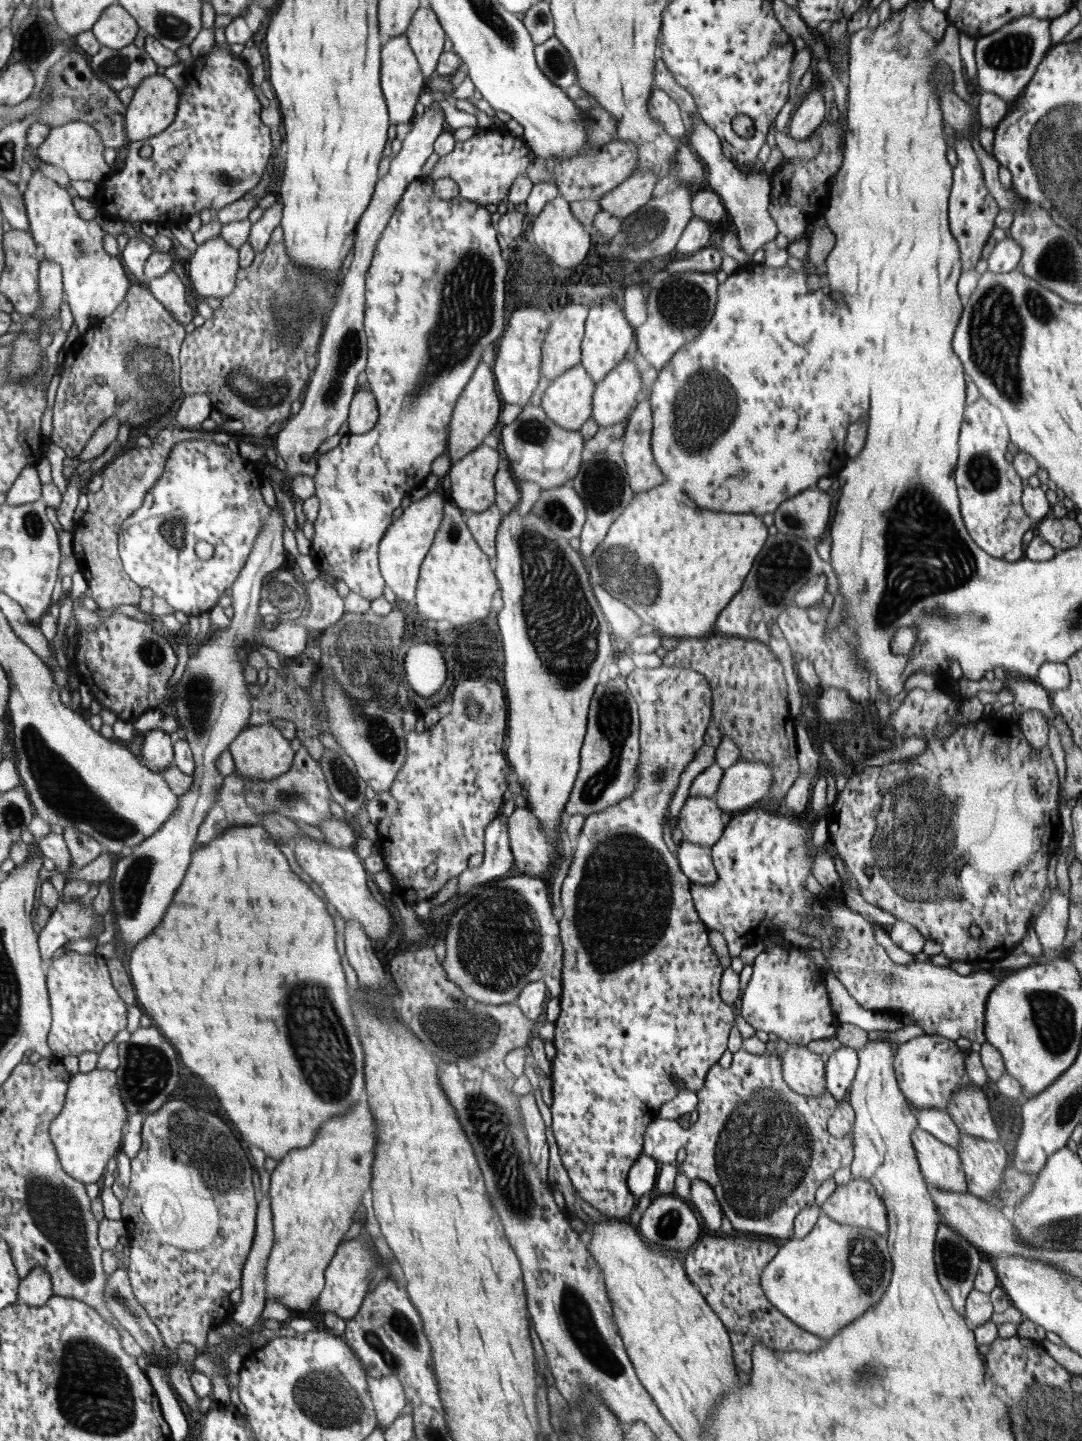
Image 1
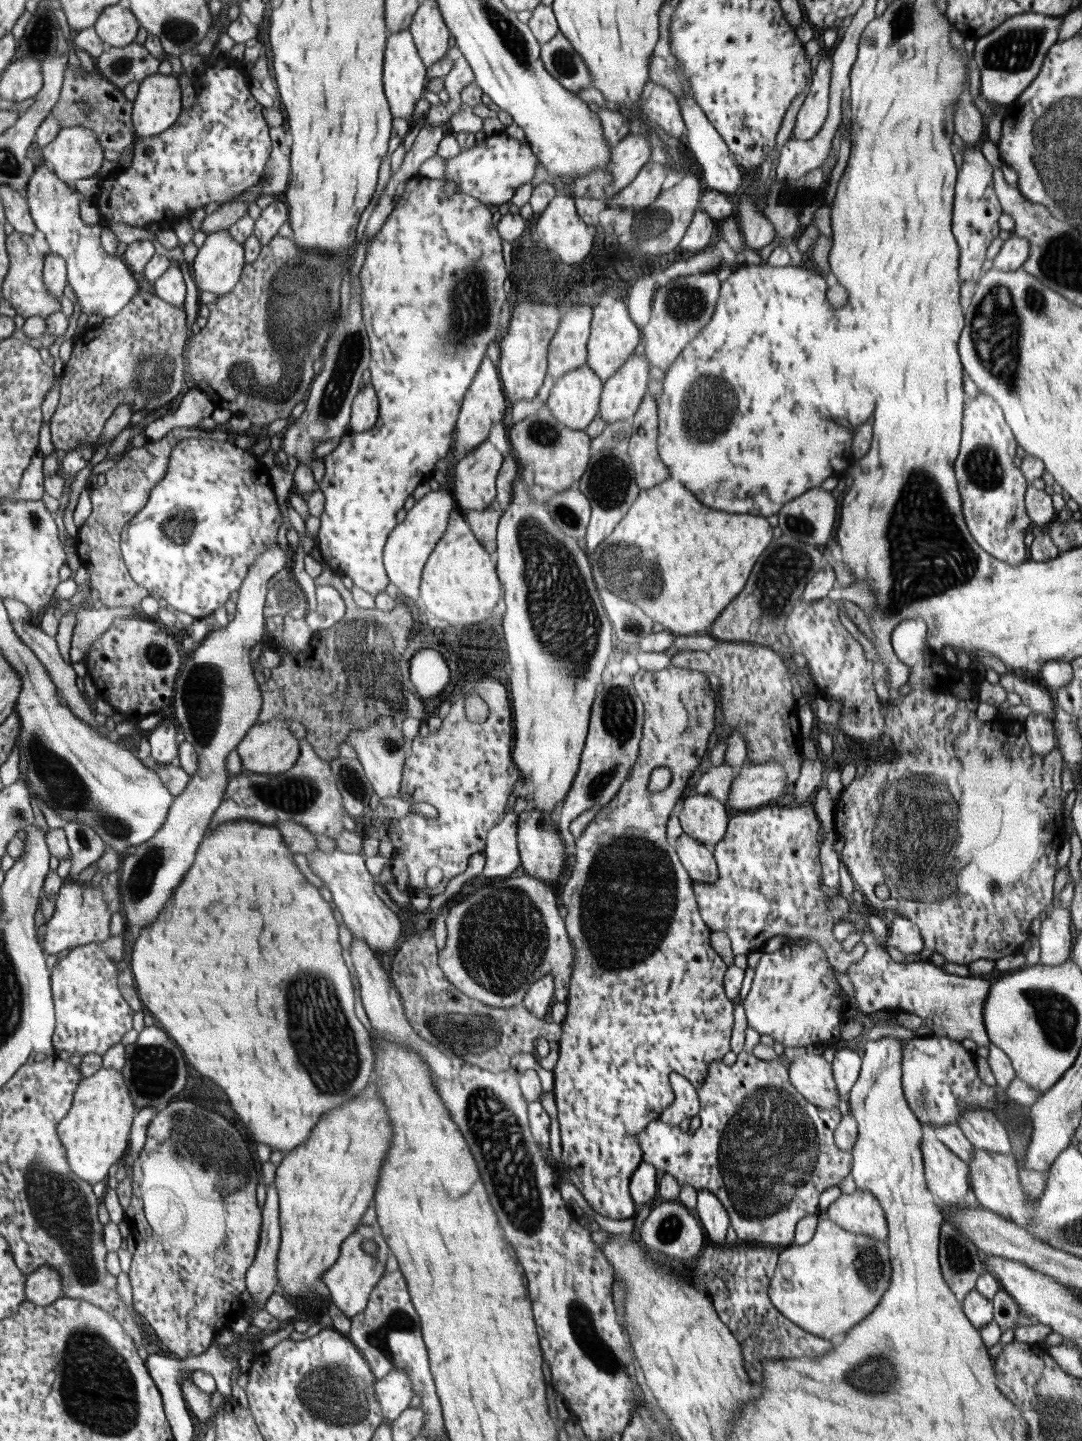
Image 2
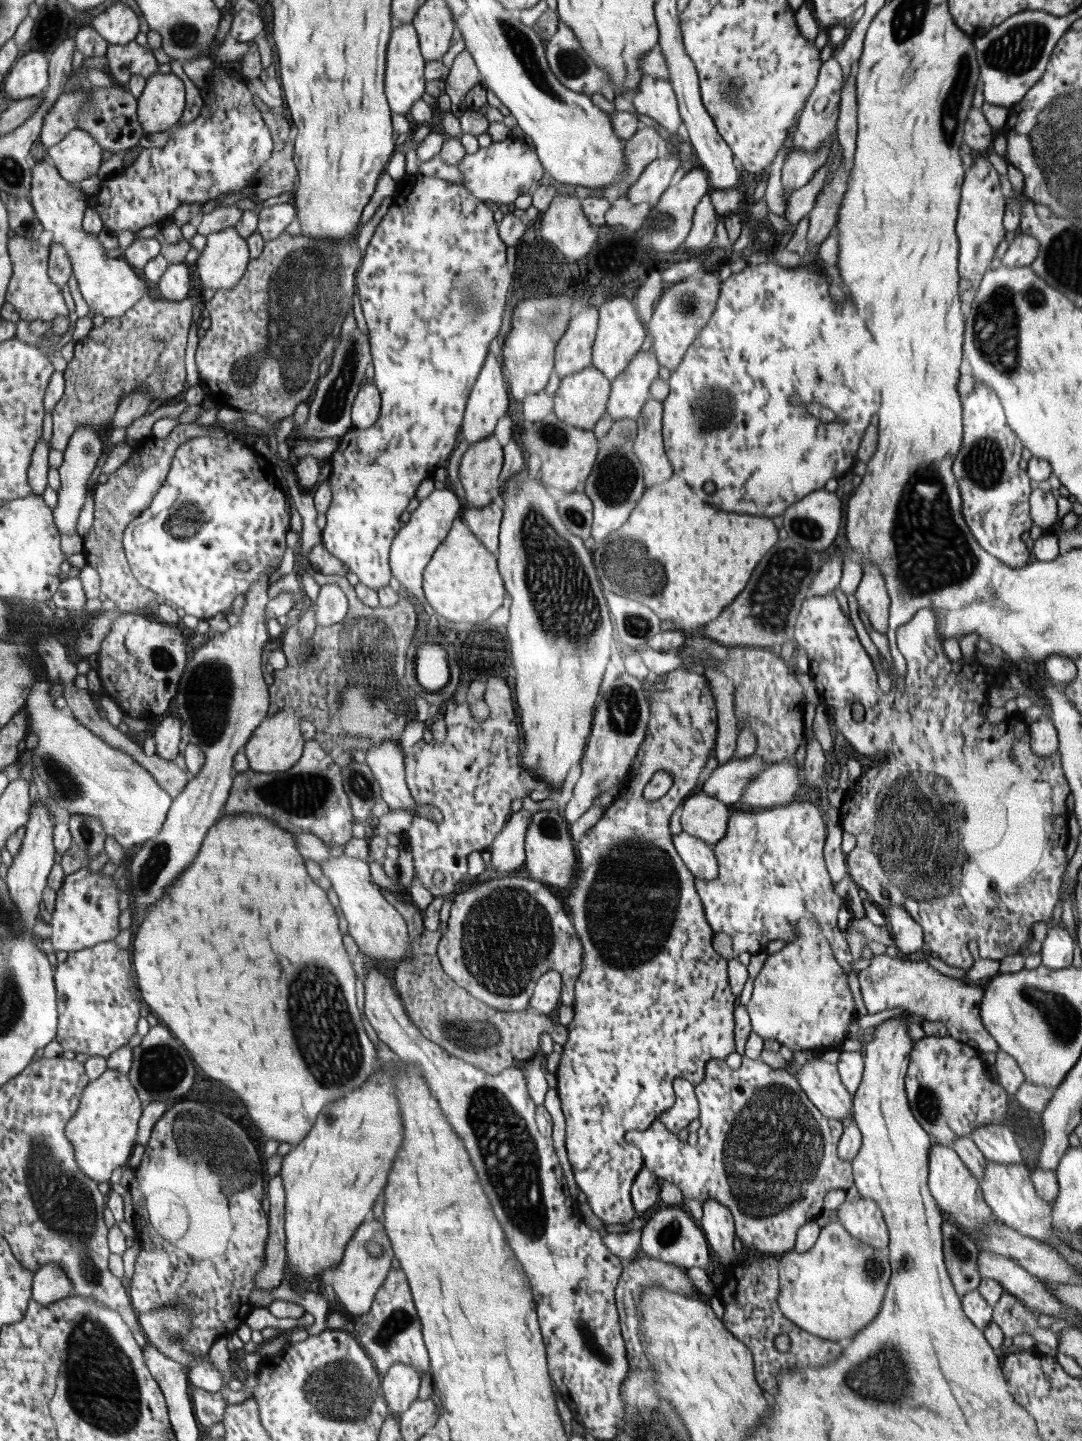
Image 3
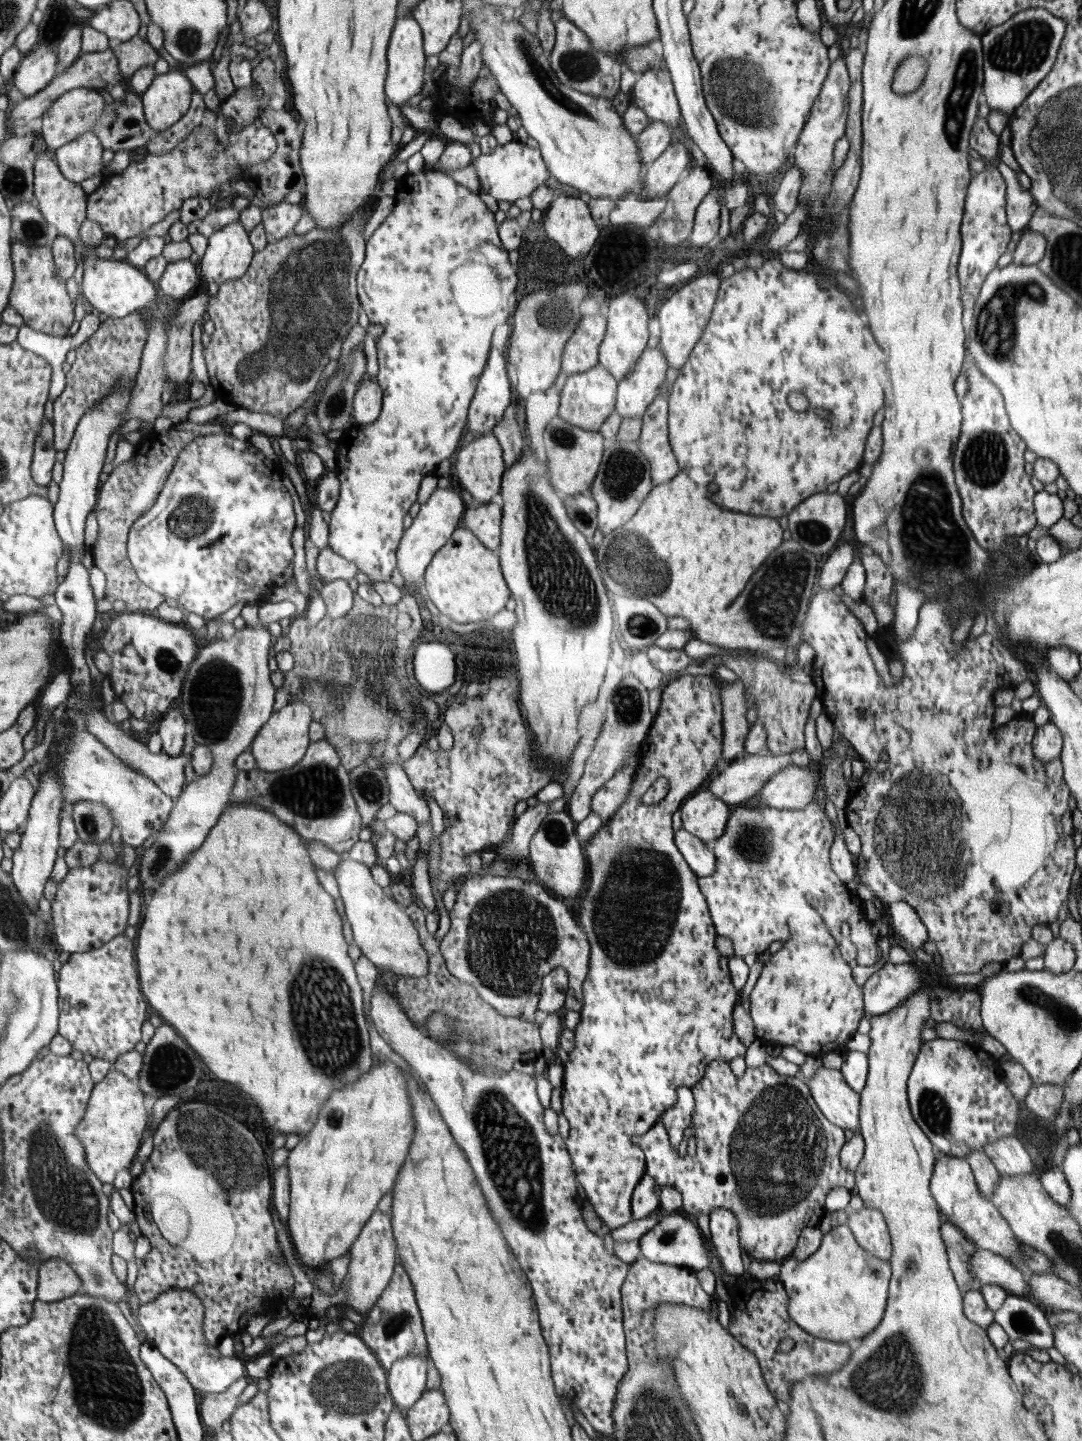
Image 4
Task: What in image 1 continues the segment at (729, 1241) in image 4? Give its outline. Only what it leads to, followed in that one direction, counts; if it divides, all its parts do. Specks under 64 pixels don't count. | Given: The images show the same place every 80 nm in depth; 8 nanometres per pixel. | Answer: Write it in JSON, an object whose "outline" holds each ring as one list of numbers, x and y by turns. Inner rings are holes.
{"outline":[[695,1178,691,1180,690,1196,691,1204,700,1212,709,1232,721,1233,723,1212,712,1187,705,1180]]}

